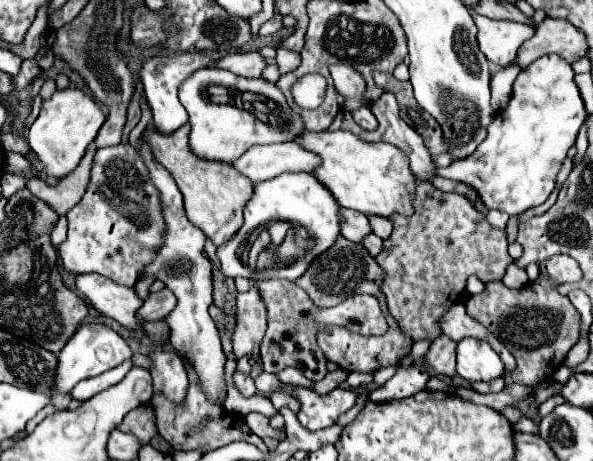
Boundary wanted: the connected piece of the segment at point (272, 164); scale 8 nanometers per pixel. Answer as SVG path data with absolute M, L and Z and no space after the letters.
M284 142L252 146L234 162L234 168L258 184L282 172L314 172L320 162L318 154L302 148L298 142Z

